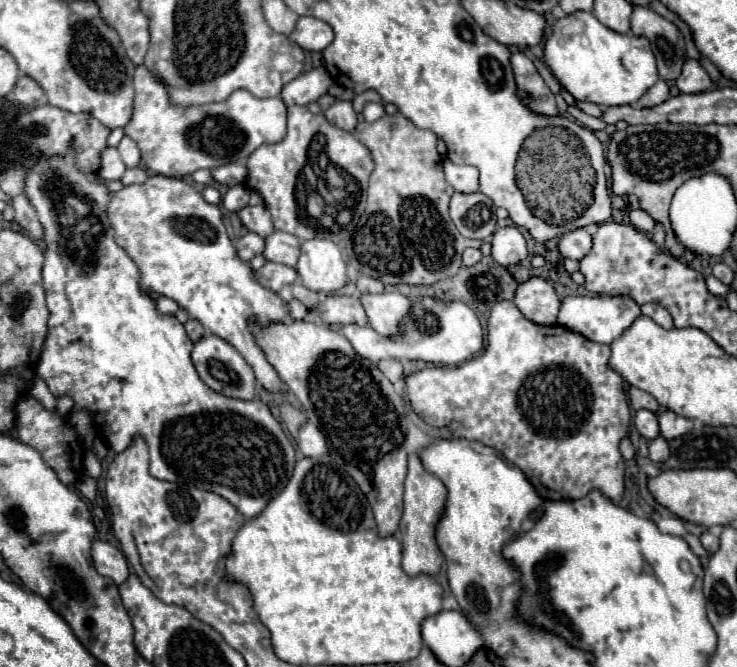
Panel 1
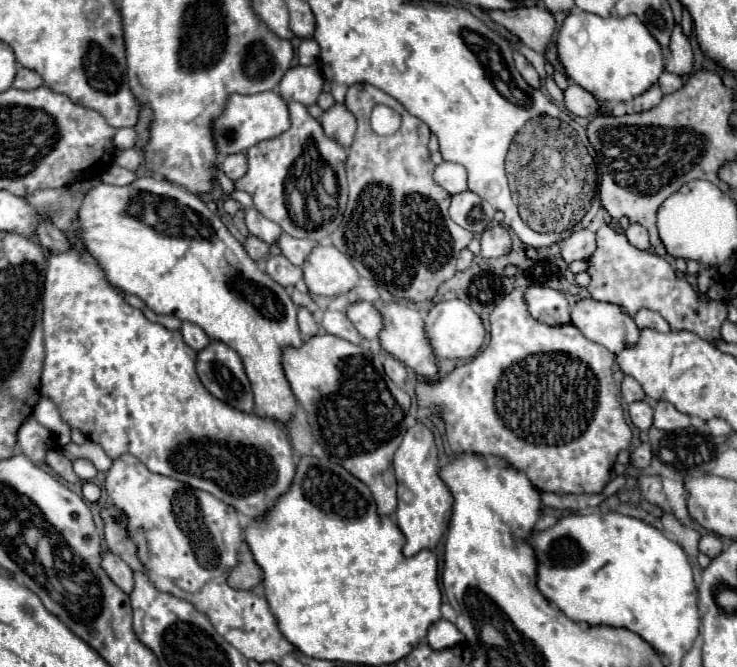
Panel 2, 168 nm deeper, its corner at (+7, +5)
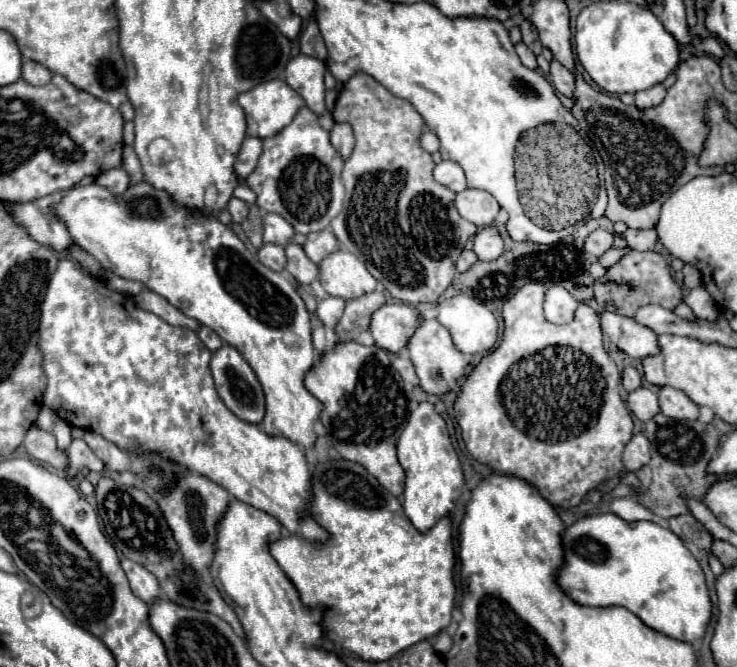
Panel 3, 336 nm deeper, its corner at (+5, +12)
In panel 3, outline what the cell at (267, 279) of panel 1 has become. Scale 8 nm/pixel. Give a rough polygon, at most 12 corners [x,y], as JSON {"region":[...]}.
{"region":[[285,246],[285,272],[299,284],[311,284],[319,268],[301,246]]}

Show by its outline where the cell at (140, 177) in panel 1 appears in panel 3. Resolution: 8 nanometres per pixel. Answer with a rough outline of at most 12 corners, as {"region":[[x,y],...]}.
{"region":[[123,166],[99,174],[95,182],[119,194],[129,186]]}

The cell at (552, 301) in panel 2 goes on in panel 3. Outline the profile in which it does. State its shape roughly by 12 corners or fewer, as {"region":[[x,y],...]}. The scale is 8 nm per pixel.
{"region":[[561,286],[545,292],[545,318],[553,324],[573,320],[577,300]]}

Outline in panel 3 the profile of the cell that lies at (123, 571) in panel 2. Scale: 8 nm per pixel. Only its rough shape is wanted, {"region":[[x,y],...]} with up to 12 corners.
{"region":[[121,558],[135,596],[151,604],[159,584],[141,564]]}

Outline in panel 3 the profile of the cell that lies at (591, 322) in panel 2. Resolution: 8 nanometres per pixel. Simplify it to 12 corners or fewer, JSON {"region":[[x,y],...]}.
{"region":[[601,312],[601,330],[635,360],[659,352],[657,334],[629,316]]}

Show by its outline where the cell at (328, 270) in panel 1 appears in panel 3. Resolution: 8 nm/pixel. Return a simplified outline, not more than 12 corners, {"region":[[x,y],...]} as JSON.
{"region":[[347,250],[321,260],[319,282],[343,300],[377,288],[365,264]]}

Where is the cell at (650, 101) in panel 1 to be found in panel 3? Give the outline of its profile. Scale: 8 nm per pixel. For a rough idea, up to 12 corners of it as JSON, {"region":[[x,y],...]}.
{"region":[[655,84],[635,94],[635,104],[641,110],[663,102],[663,84]]}

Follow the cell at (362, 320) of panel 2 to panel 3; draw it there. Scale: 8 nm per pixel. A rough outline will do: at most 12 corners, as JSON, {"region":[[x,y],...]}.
{"region":[[383,304],[369,332],[387,352],[401,352],[415,330],[417,310]]}

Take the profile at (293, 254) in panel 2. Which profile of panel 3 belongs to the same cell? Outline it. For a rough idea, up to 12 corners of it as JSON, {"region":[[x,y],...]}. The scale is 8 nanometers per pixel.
{"region":[[327,230],[307,234],[303,244],[315,264],[339,248]]}

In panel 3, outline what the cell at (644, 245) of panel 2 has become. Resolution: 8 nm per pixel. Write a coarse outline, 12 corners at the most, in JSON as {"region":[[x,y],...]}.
{"region":[[655,228],[623,234],[633,250],[653,250],[657,242]]}

